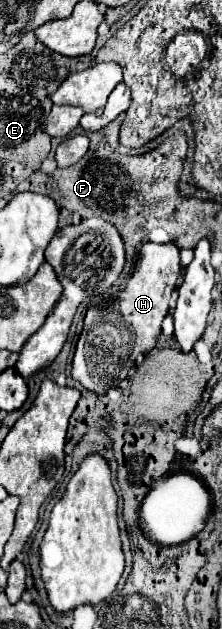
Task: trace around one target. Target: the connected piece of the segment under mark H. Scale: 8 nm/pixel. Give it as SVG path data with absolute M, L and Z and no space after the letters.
M146 242L140 248L140 256L132 278L118 294L116 308L120 312L120 318L92 320L92 306L88 308L84 316L84 330L78 338L76 354L72 360L72 378L84 384L88 390L96 392L98 396L118 386L128 376L128 370L136 364L138 354L146 354L156 346L162 320L170 310L170 298L172 290L176 288L178 276L180 276L180 248L174 242L166 244Z

